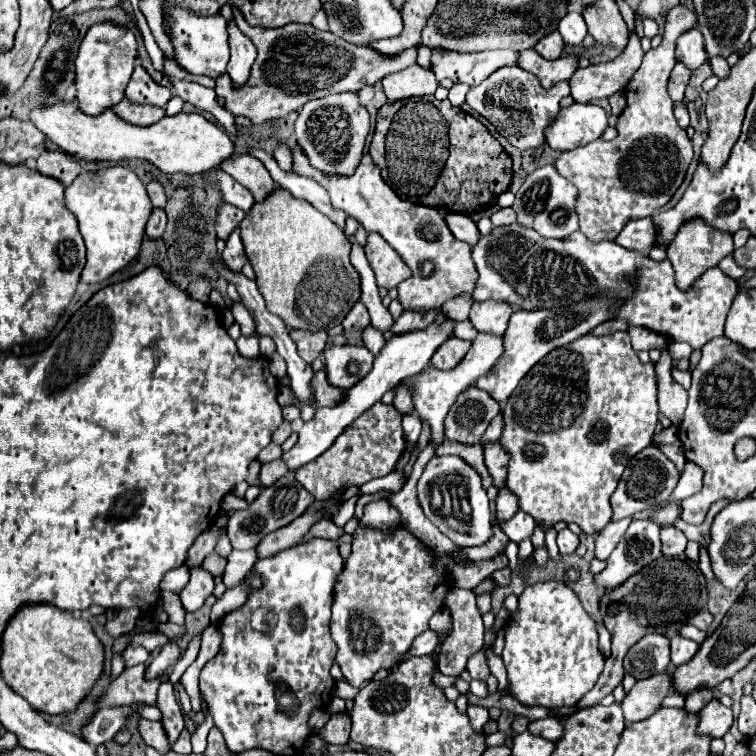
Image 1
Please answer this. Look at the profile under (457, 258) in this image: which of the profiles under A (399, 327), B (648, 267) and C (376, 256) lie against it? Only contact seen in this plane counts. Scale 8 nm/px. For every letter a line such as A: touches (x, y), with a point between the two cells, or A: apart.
A: touches (422, 311)
B: touches (476, 270)
C: touches (397, 253)

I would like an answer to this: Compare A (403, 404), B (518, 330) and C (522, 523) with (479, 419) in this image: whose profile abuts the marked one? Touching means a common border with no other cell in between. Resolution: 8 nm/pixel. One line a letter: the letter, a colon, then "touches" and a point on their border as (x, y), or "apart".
A: apart
B: touches (486, 392)
C: apart

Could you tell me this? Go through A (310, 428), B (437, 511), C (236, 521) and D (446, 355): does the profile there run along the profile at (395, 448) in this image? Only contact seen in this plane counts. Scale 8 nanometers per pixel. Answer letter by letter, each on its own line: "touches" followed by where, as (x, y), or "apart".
A: touches (337, 437)
B: apart
C: touches (303, 486)
D: apart

